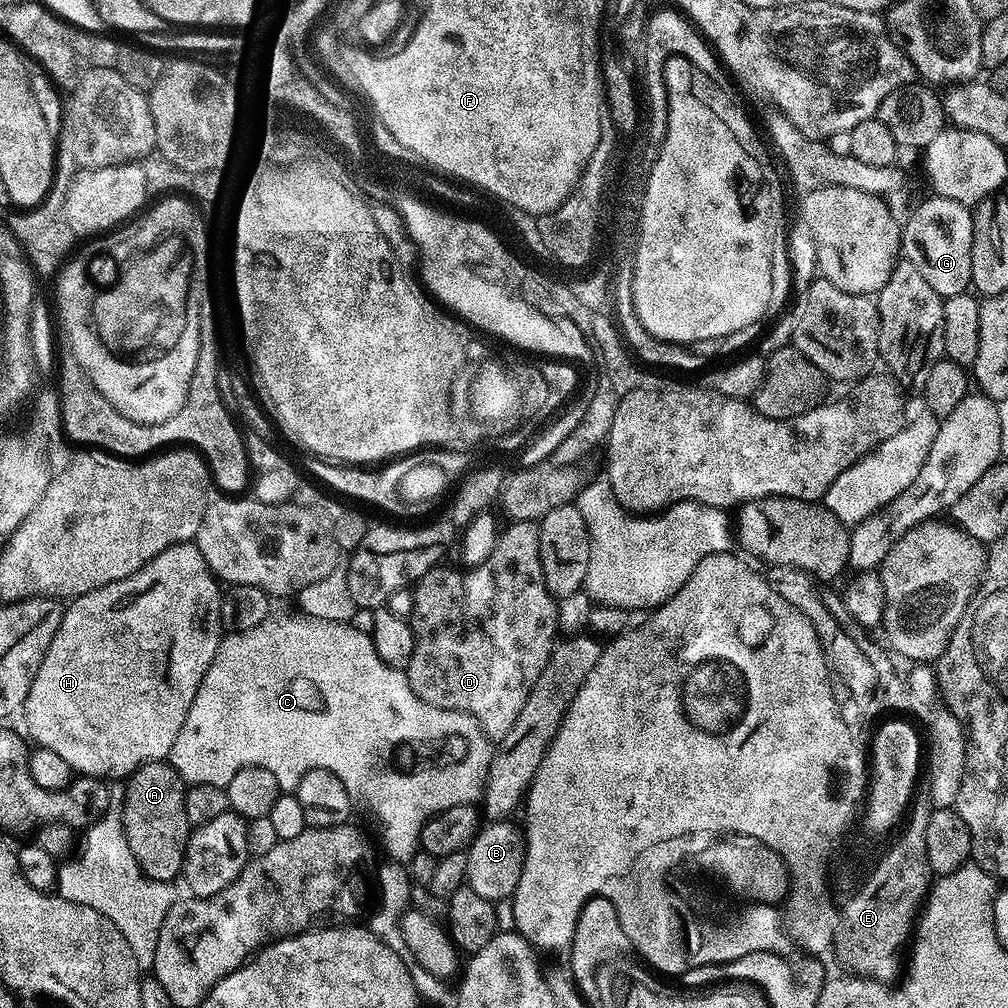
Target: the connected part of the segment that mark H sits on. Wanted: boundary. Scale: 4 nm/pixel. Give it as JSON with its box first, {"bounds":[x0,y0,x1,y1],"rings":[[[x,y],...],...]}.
{"bounds":[22,542,226,782],"rings":[[[192,542],[175,544],[162,550],[162,554],[142,566],[142,570],[130,574],[130,578],[110,582],[110,586],[102,586],[98,590],[90,590],[75,597],[65,607],[62,626],[58,626],[58,634],[54,634],[54,642],[50,642],[50,650],[46,650],[42,666],[38,666],[38,674],[34,674],[30,694],[22,709],[22,717],[24,716],[28,723],[27,735],[32,735],[39,747],[54,750],[54,754],[59,754],[65,760],[66,766],[72,768],[73,773],[94,776],[105,782],[120,779],[123,781],[144,764],[155,760],[167,761],[171,757],[174,741],[178,738],[178,730],[182,730],[182,722],[186,722],[186,714],[190,714],[190,706],[194,706],[194,694],[198,694],[198,686],[202,686],[202,678],[206,678],[206,670],[210,670],[210,662],[214,662],[214,654],[218,654],[220,641],[226,635],[222,626],[223,601],[221,581],[217,580],[206,558],[202,558],[202,554]]]}

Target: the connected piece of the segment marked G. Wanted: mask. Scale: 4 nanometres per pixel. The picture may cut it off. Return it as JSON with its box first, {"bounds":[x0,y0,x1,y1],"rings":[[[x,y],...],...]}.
{"bounds":[900,194,974,298],"rings":[[[935,194],[929,195],[929,200],[918,205],[916,209],[905,219],[900,233],[900,250],[903,259],[914,262],[918,270],[930,282],[930,287],[942,297],[947,298],[954,294],[962,294],[969,291],[972,283],[970,274],[970,246],[974,242],[974,215],[973,209],[962,202],[954,202],[954,198],[946,198]]]}

